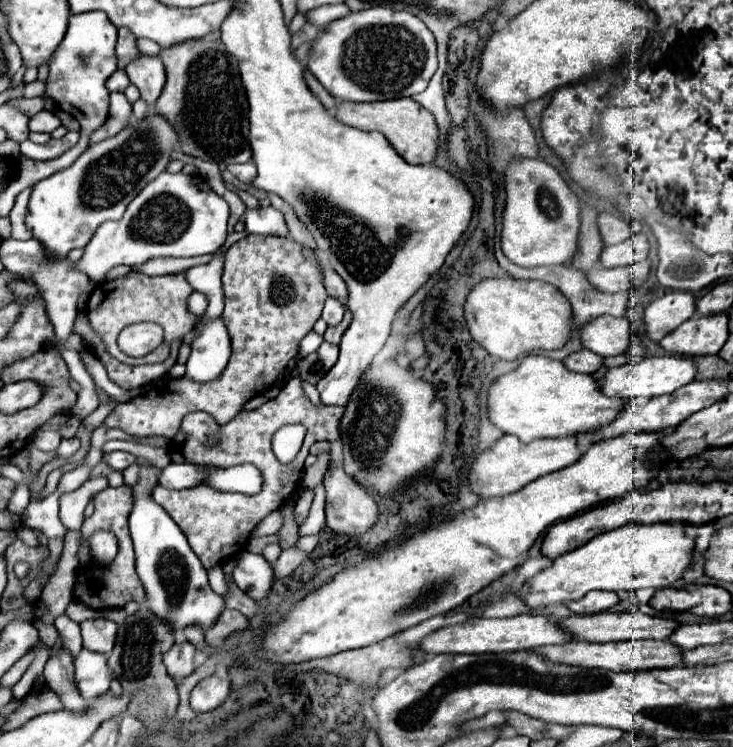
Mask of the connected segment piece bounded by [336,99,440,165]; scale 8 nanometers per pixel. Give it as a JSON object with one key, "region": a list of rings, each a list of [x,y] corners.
{"region":[[[390,99],[382,103],[342,103],[338,107],[336,119],[360,131],[380,131],[398,151],[398,155],[412,165],[432,163],[438,155],[440,133],[434,115],[428,109],[422,109],[422,105],[412,99]]]}

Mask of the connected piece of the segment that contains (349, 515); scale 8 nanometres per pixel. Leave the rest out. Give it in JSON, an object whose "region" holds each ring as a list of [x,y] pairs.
{"region":[[[340,465],[330,467],[324,477],[326,487],[326,525],[336,535],[348,535],[348,537],[360,537],[378,521],[378,503],[372,499],[372,495],[366,493],[364,487],[360,487],[352,477],[348,477]]]}

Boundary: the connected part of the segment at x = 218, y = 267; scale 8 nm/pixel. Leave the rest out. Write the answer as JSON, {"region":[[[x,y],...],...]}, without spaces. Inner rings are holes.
{"region":[[[222,251],[214,255],[210,263],[204,263],[186,271],[186,279],[190,281],[190,285],[208,297],[208,309],[204,313],[206,321],[218,319],[224,309],[224,295],[222,295],[222,283],[220,283],[222,269],[224,269],[224,255],[226,253]]]}

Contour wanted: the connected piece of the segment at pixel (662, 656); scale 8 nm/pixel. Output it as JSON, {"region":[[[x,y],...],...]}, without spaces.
{"region":[[[572,641],[564,645],[546,645],[532,649],[550,661],[566,663],[566,665],[580,665],[590,669],[608,669],[608,671],[640,671],[640,669],[664,669],[664,667],[676,667],[682,661],[678,661],[678,653],[684,653],[678,649],[678,645],[672,645],[670,641],[622,641],[622,643],[586,643],[586,641]]]}

